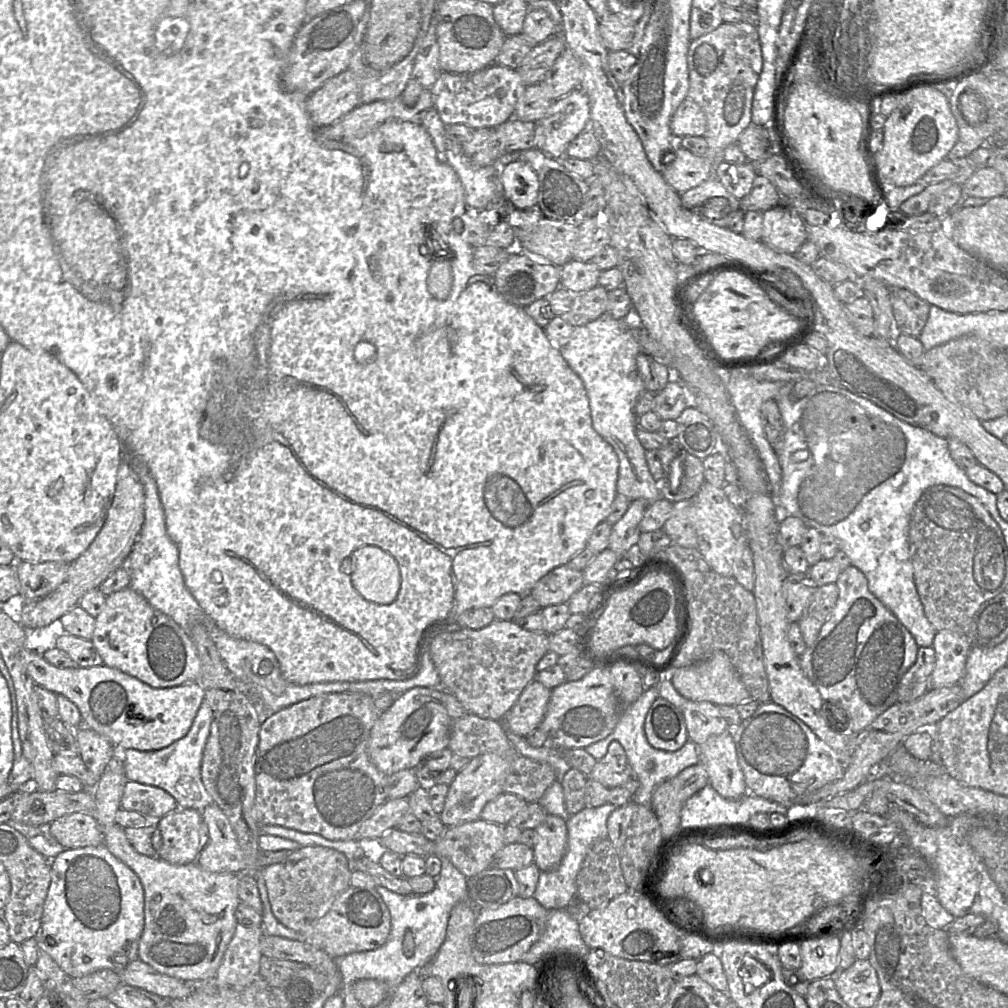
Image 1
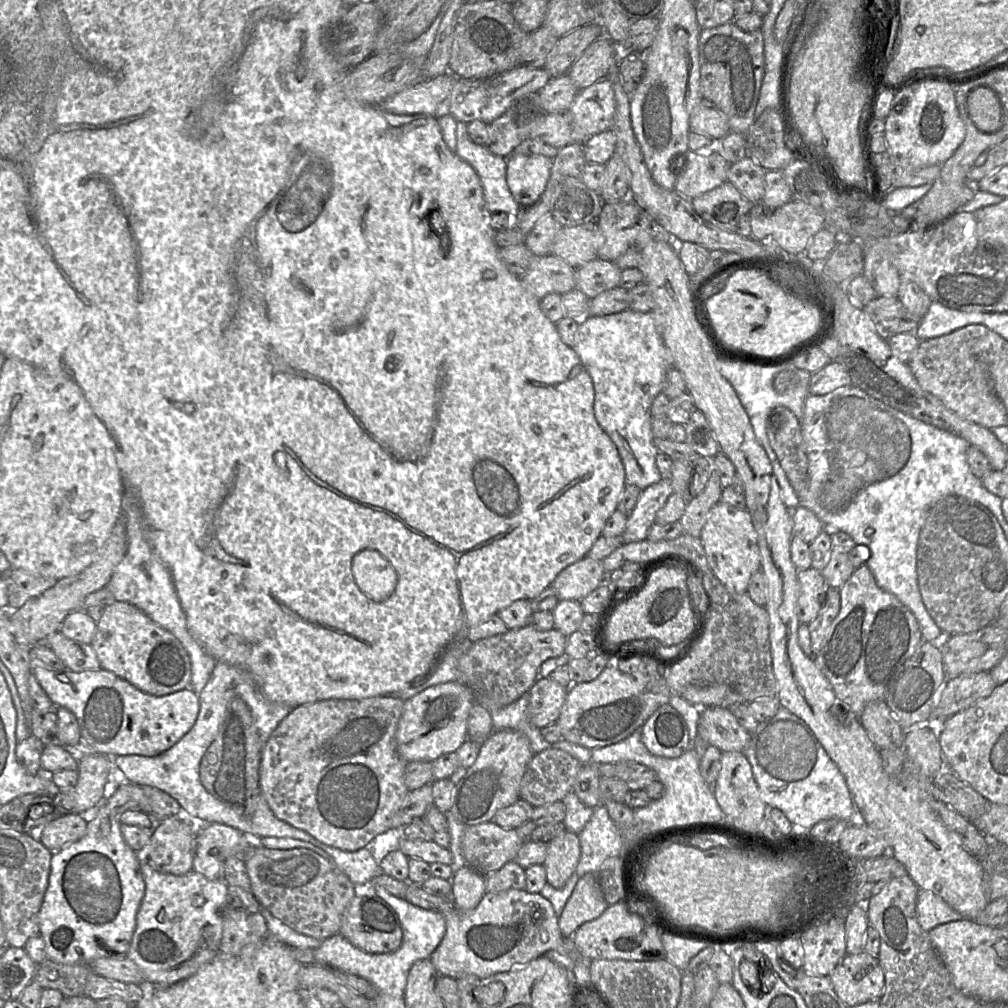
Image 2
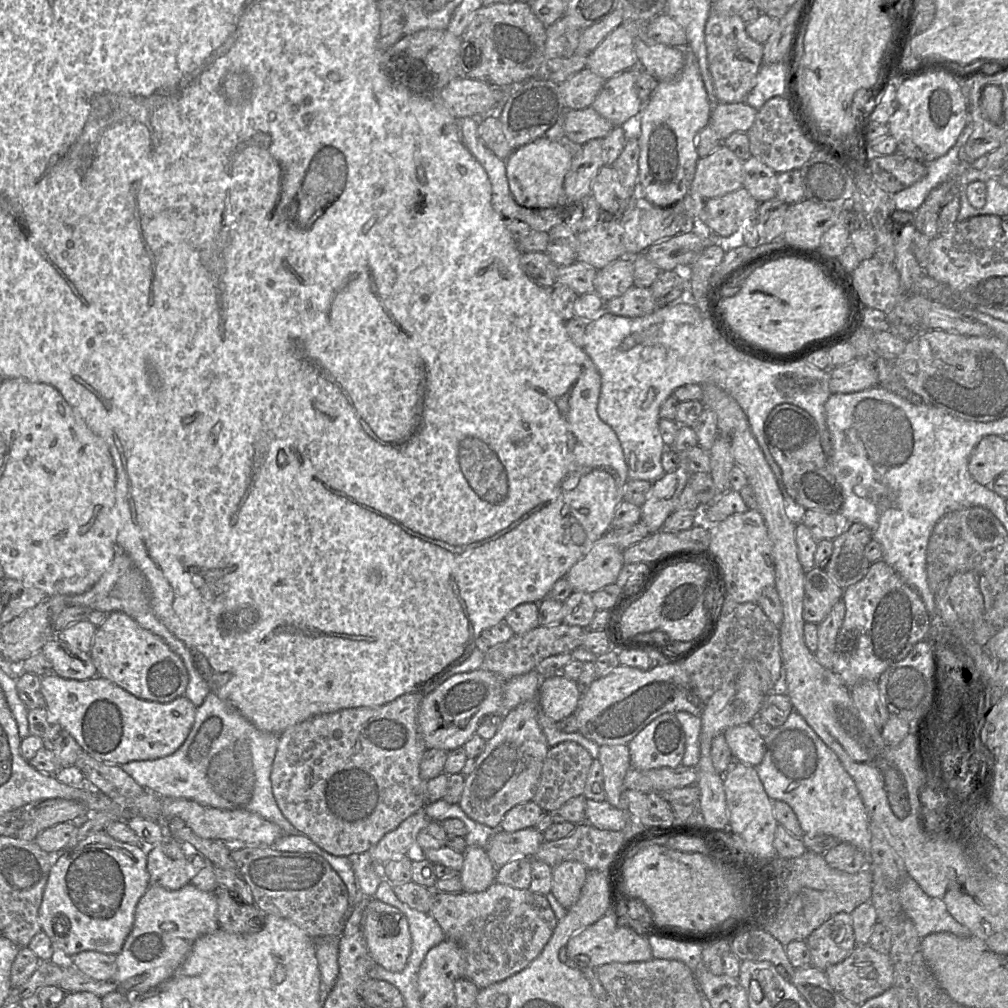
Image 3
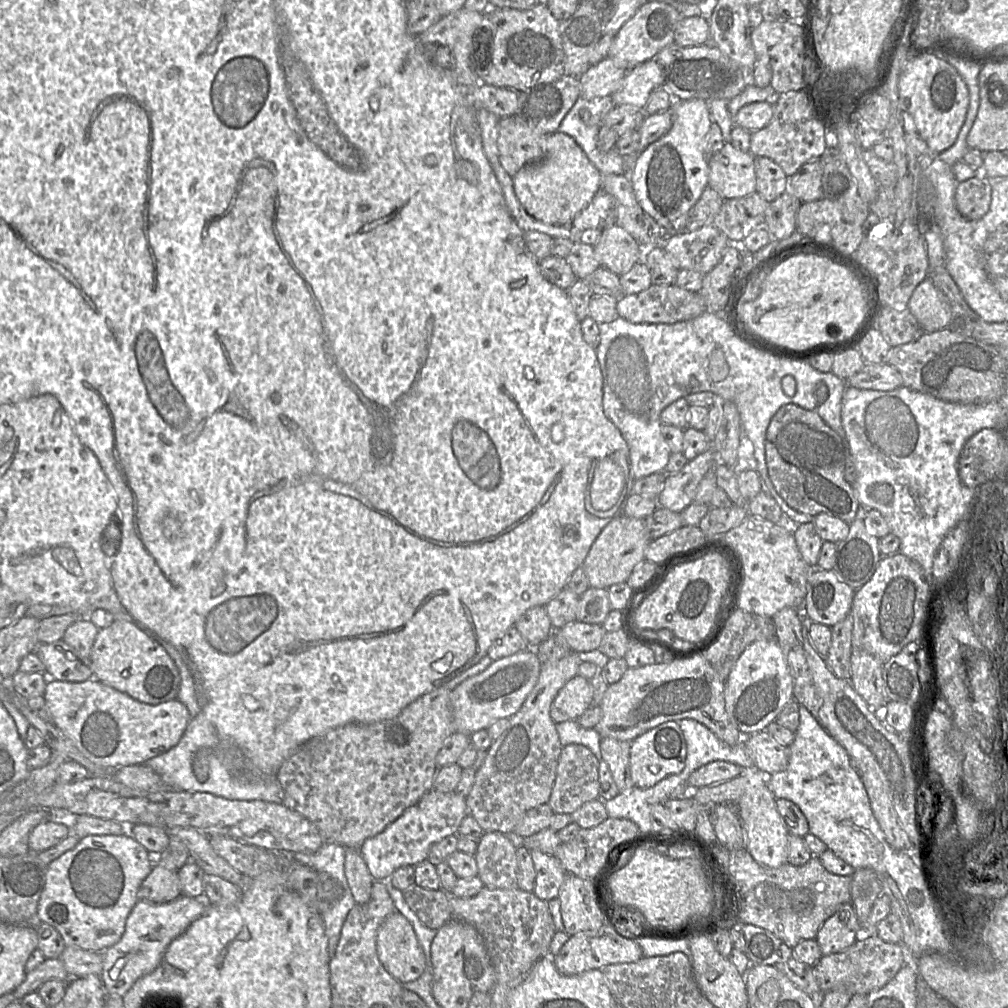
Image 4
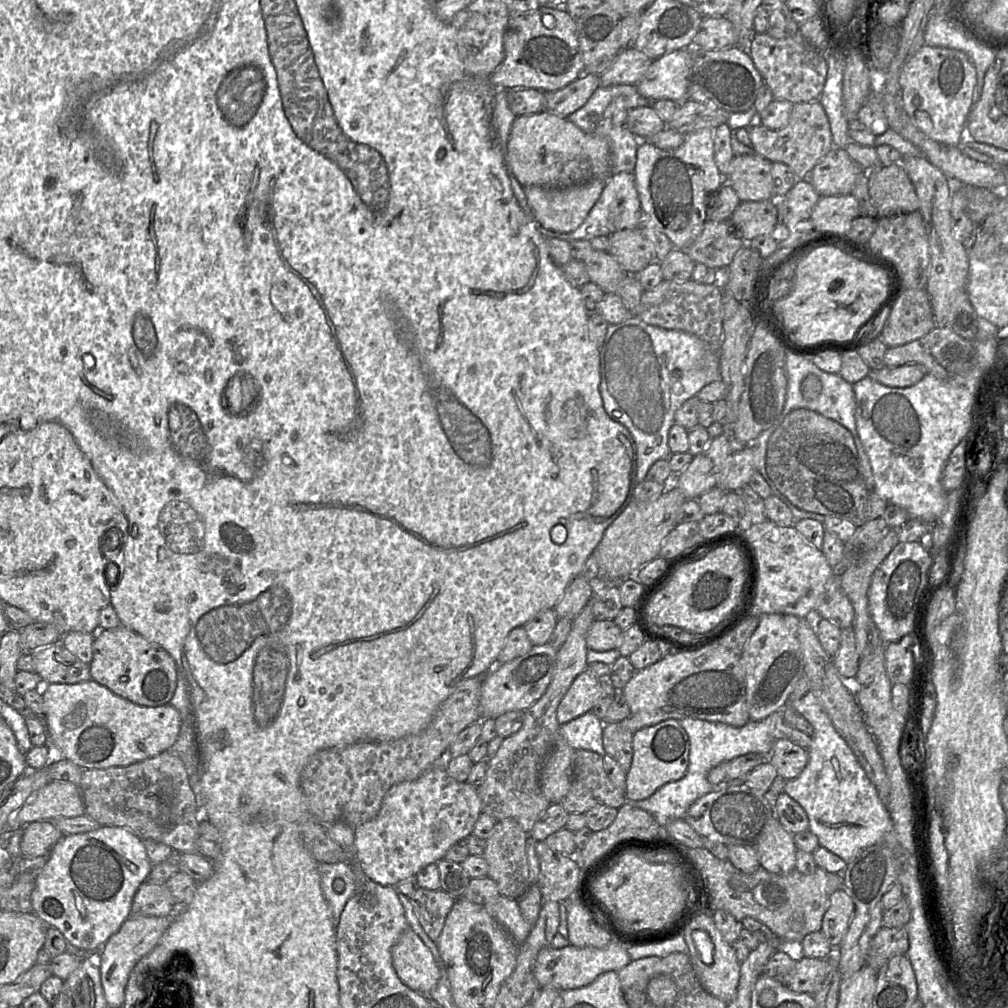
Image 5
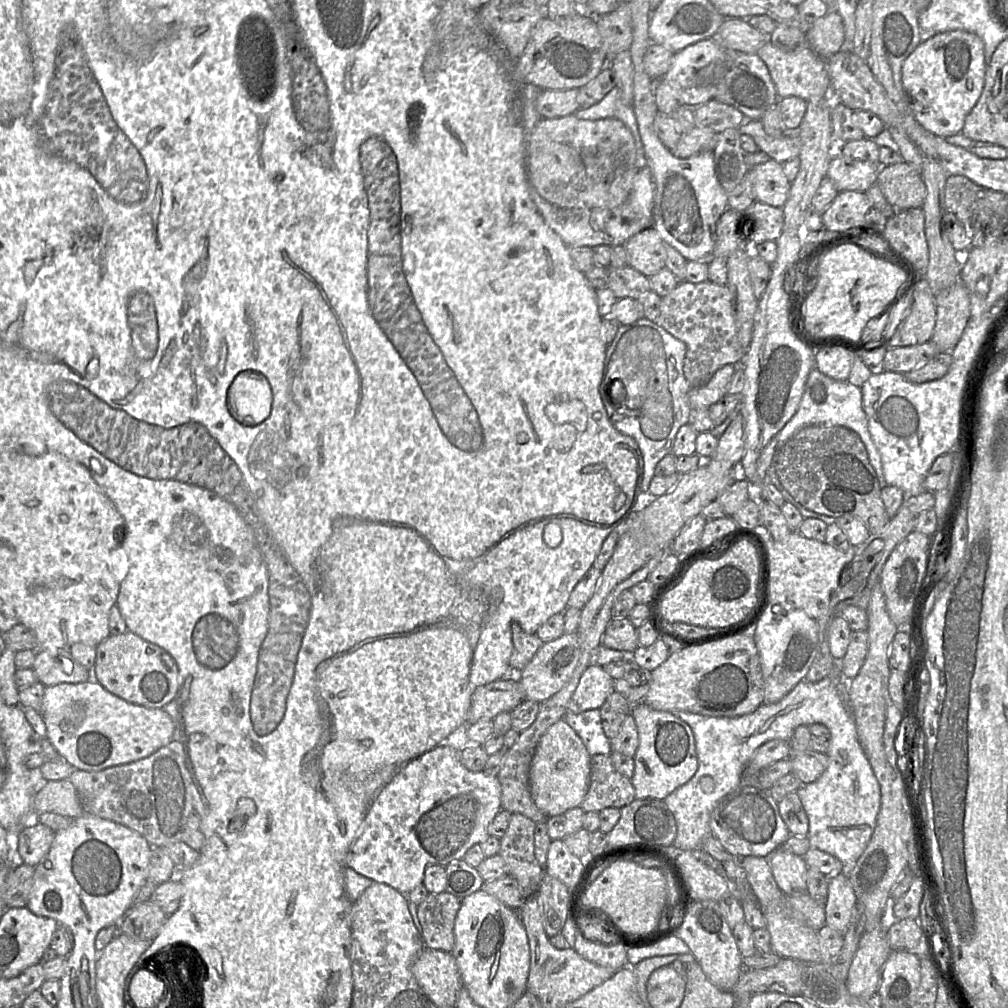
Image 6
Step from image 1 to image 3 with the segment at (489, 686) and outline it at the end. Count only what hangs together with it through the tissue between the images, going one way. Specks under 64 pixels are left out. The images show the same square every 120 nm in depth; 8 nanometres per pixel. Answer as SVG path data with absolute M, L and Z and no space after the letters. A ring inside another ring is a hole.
M564 622L547 626L539 625L524 634L514 634L508 641L489 649L485 653L480 668L494 673L503 680L509 680L533 670L544 658L572 652L574 649L581 647L585 631L586 628Z

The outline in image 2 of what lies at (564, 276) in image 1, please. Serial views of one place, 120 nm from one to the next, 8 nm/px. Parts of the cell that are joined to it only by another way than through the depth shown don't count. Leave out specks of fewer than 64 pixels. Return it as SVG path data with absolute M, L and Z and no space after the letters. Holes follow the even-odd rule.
M596 258L575 269L576 288L589 299L618 287L619 267L610 260Z

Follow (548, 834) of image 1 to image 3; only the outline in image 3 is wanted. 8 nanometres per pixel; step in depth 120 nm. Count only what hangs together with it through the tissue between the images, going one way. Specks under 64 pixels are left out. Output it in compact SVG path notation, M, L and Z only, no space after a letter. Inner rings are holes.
M565 861L553 867L551 893L564 908L569 909L577 902L587 871L578 861Z

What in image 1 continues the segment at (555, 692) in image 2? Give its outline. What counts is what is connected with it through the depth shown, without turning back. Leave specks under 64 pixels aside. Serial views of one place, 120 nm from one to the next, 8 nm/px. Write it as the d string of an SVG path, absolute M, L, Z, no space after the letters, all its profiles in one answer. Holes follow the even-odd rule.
M538 680L531 681L505 715L508 729L522 737L537 729L544 718L550 696L551 689Z

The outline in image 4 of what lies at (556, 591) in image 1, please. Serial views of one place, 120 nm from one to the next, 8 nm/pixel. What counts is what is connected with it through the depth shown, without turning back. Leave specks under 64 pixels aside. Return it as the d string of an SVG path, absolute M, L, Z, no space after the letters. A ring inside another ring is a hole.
M624 514L616 516L599 533L582 564L589 586L608 588L625 582L635 567L645 560L644 551L652 538L645 518L634 518Z

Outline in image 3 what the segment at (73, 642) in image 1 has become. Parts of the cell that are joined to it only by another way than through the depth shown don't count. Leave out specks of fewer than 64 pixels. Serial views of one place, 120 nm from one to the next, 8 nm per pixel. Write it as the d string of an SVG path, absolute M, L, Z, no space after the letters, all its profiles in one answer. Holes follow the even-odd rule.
M54 637L45 643L42 654L51 662L54 674L75 680L97 676L97 669L89 653L77 650Z

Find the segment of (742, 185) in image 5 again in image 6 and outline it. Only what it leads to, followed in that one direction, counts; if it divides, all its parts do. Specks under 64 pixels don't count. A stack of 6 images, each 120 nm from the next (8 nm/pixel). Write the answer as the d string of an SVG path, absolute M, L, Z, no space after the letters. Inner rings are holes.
M770 159L751 167L750 171L755 201L782 208L787 201L791 184L783 172L782 164Z

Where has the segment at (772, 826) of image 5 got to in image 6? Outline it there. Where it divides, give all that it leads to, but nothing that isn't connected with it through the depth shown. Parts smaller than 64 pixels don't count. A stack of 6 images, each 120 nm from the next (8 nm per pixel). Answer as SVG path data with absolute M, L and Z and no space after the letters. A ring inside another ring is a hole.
M783 845L768 856L773 877L786 895L796 892L807 892L807 868L802 856L796 855Z

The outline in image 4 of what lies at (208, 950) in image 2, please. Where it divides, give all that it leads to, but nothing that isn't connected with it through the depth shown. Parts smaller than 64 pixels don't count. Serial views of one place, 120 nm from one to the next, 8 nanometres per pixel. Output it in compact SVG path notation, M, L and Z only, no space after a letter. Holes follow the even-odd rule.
M180 895L175 900L162 904L138 900L130 912L121 939L103 954L101 980L107 995L124 997L141 977L154 971L160 964L169 944L180 936L189 925L201 917L208 908L204 898Z

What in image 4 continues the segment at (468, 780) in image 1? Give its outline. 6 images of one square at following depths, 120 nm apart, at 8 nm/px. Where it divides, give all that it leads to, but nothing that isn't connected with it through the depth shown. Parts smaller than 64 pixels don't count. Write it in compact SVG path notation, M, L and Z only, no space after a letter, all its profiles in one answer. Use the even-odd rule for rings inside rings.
M571 651L567 656L557 661L543 663L536 685L528 694L520 709L509 718L508 728L497 740L492 742L487 750L486 759L480 769L477 770L472 789L465 798L468 815L475 818L484 832L514 832L528 810L548 803L563 747L556 724L550 716L550 708L558 691L569 679L577 675L578 666L581 662L577 652Z

